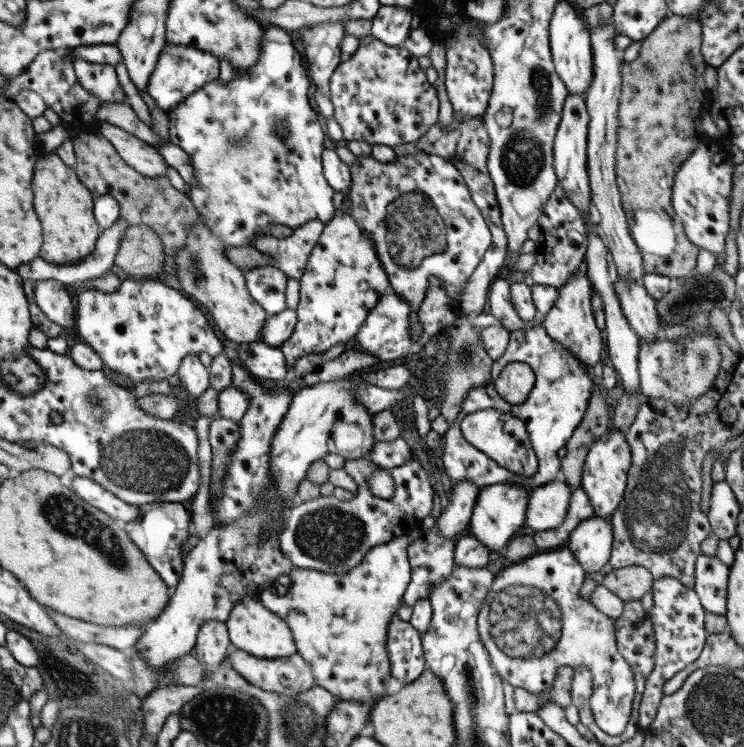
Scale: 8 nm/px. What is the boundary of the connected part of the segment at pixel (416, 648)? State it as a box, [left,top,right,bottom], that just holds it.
[388,614,427,684]

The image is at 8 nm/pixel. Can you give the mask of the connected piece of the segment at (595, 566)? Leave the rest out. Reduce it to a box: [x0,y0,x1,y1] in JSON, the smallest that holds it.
[566,515,612,576]

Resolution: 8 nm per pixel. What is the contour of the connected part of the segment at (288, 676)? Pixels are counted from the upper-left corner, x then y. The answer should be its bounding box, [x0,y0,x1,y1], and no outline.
[225,645,315,697]

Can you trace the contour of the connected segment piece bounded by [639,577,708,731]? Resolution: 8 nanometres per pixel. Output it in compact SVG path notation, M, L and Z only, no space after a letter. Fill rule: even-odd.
M672 577L655 579L651 592L654 607L649 611L655 638L655 669L646 679L646 687L639 704L639 726L642 731L654 722L660 701L664 695L664 684L696 662L704 649L708 633L705 628L705 611L694 589L684 586Z

